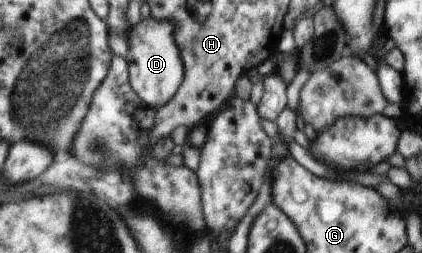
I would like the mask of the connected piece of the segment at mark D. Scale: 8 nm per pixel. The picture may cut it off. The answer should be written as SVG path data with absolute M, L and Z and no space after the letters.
M152 16L141 18L129 30L129 51L125 59L129 64L131 84L142 100L156 110L176 95L185 79L185 63L176 42L176 30L171 20L158 20Z

